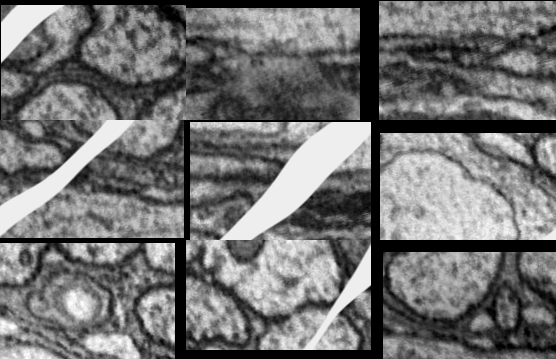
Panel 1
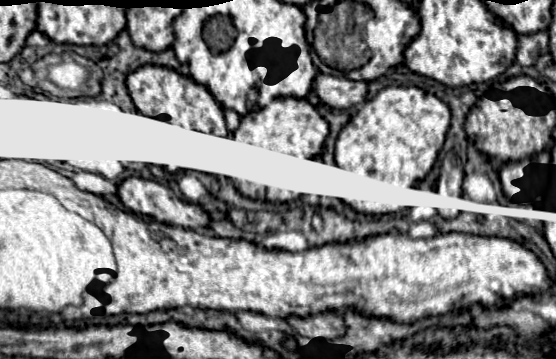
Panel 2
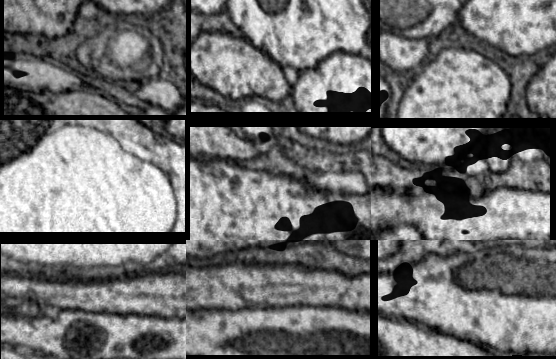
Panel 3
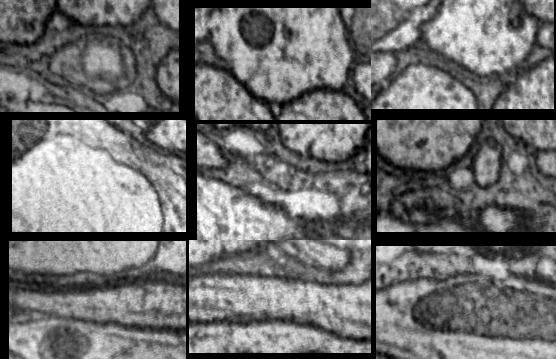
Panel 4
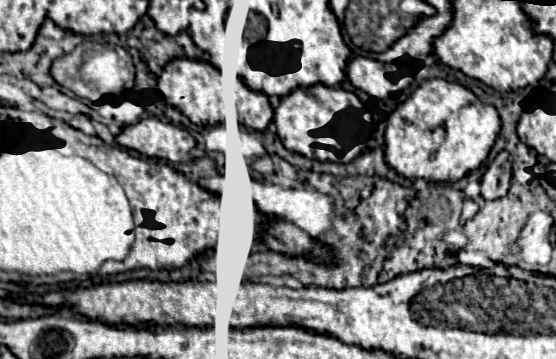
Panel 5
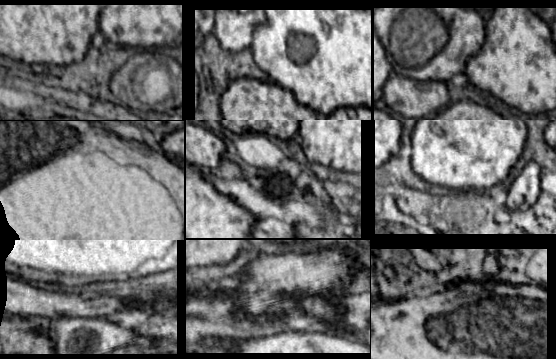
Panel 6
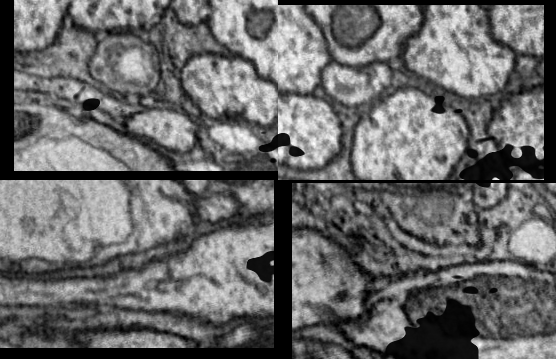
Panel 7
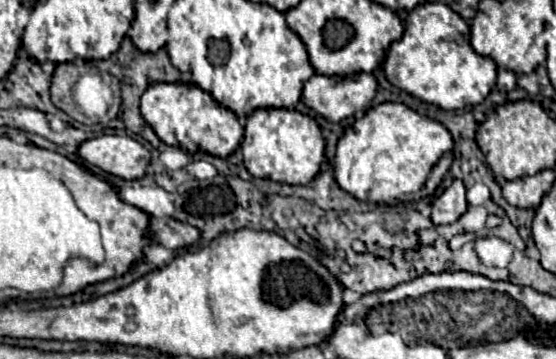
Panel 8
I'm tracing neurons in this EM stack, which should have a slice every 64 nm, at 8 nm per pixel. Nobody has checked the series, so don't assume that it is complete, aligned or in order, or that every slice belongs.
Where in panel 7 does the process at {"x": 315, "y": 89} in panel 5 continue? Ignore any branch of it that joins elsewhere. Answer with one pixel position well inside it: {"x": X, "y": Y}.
{"x": 303, "y": 131}

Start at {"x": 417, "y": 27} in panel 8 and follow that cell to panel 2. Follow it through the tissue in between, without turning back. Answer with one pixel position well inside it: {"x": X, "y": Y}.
{"x": 462, "y": 45}

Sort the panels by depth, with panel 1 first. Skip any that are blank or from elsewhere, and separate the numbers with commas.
1, 2, 3, 4, 5, 6, 7, 8

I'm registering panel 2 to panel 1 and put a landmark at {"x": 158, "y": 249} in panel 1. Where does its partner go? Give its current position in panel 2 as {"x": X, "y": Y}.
{"x": 142, "y": 28}

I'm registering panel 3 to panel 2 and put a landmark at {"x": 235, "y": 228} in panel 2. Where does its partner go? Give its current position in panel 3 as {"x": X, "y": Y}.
{"x": 299, "y": 160}

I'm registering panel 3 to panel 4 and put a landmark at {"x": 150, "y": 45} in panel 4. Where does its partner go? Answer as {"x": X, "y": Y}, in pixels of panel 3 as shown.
{"x": 180, "y": 34}

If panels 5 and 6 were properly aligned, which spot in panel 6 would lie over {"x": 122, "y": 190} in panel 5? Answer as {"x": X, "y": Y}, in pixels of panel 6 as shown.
{"x": 175, "y": 199}

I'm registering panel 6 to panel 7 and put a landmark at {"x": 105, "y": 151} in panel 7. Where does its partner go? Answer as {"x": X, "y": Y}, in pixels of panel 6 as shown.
{"x": 132, "y": 167}

